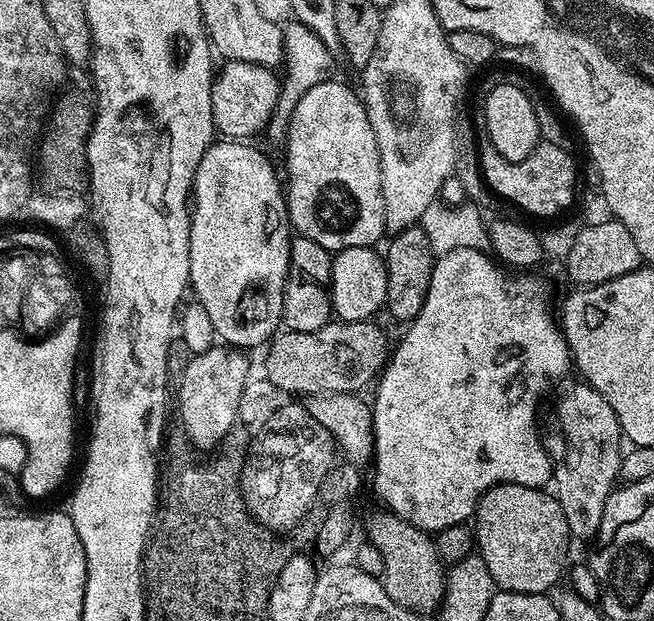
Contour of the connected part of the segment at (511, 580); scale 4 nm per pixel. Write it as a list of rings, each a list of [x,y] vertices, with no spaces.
[[[495,484],[480,496],[474,513],[474,544],[490,570],[497,589],[518,594],[548,594],[561,583],[560,571],[568,560],[570,542],[566,515],[551,491],[521,484]]]

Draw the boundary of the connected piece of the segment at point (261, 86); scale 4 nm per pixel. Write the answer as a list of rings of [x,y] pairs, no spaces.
[[[230,60],[223,66],[225,68],[221,72],[219,69],[211,81],[212,123],[221,137],[243,141],[250,138],[246,136],[252,136],[263,128],[265,131],[269,127],[281,81],[271,69],[250,62]]]

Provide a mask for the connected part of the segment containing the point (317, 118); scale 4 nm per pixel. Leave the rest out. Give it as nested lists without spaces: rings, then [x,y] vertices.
[[[327,78],[312,86],[288,119],[288,182],[286,178],[286,203],[288,219],[297,233],[322,246],[333,254],[362,246],[375,245],[380,235],[385,235],[384,199],[382,198],[382,174],[380,155],[370,126],[363,99],[352,88]]]

